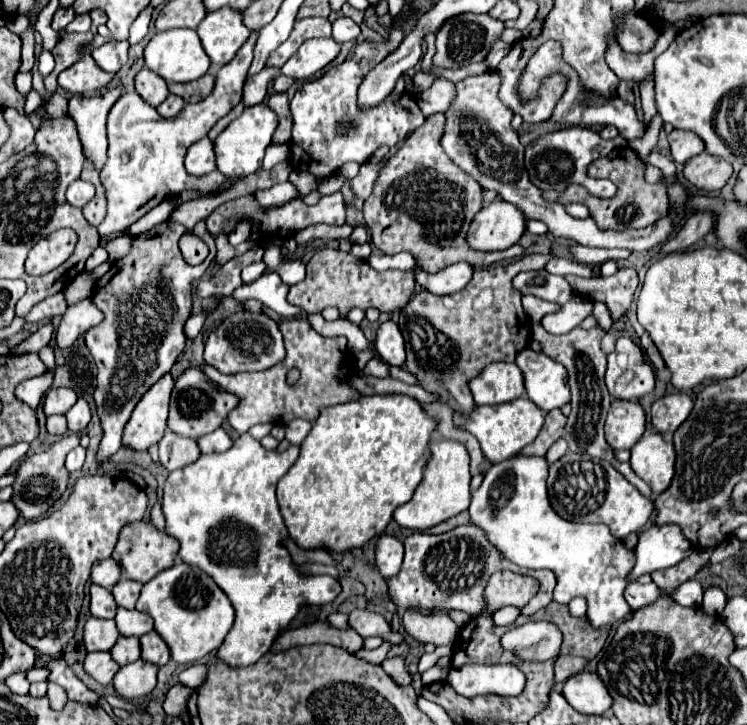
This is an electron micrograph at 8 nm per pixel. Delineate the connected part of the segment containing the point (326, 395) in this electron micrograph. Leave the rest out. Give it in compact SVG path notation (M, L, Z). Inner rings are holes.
M305 316L283 320L283 322L279 322L279 328L281 328L281 334L285 340L287 356L283 362L275 364L269 370L241 372L241 374L225 376L207 364L199 366L213 384L217 384L225 392L233 392L239 398L237 408L233 408L227 416L227 422L239 434L247 432L255 424L271 424L275 420L281 426L295 418L313 422L317 418L317 412L321 406L341 404L341 402L351 402L351 400L361 398L361 392L351 386L351 366L349 366L345 336L325 338L309 326ZM293 366L299 368L299 380L293 386L289 386L285 382L285 376Z

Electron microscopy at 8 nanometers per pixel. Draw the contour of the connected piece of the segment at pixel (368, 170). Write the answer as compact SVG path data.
M367 162L367 164L361 166L359 174L349 182L351 192L355 194L355 198L365 200L371 194L375 178L377 178L377 172L381 170L381 166L383 166L383 162Z

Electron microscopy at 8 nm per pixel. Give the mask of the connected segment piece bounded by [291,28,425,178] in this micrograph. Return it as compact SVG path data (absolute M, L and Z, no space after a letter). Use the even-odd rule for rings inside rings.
M395 28L391 32L391 38L387 42L374 43L365 41L355 48L355 56L347 58L343 64L331 68L321 78L303 84L297 94L291 100L291 114L293 114L293 136L291 136L291 164L295 168L311 170L311 174L319 178L327 178L335 174L343 162L355 160L359 164L367 162L371 154L381 146L397 146L407 138L409 132L417 130L425 118L419 110L415 96L403 92L403 94L391 94L387 96L377 108L369 112L357 112L357 88L363 80L363 76L379 64L383 58L387 58L399 44L401 44L403 32L401 28ZM337 124L351 126L347 134L337 132Z

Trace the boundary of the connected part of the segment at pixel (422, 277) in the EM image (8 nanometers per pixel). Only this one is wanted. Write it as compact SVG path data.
M457 262L435 274L421 270L417 274L417 284L427 292L445 296L445 294L455 294L461 288L465 288L465 284L471 280L471 276L473 276L473 268L465 262Z

